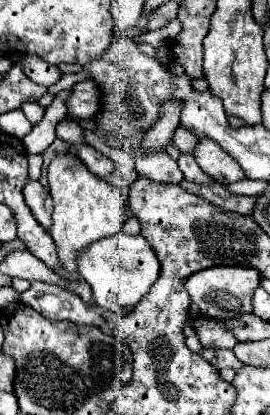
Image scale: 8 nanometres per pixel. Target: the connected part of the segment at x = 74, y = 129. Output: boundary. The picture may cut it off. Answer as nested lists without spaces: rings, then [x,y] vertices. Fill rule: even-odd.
[[[60,120],[58,124],[56,124],[56,136],[60,138],[60,140],[66,140],[68,144],[84,144],[84,138],[82,138],[82,128],[80,128],[80,124],[76,122],[76,120]]]

